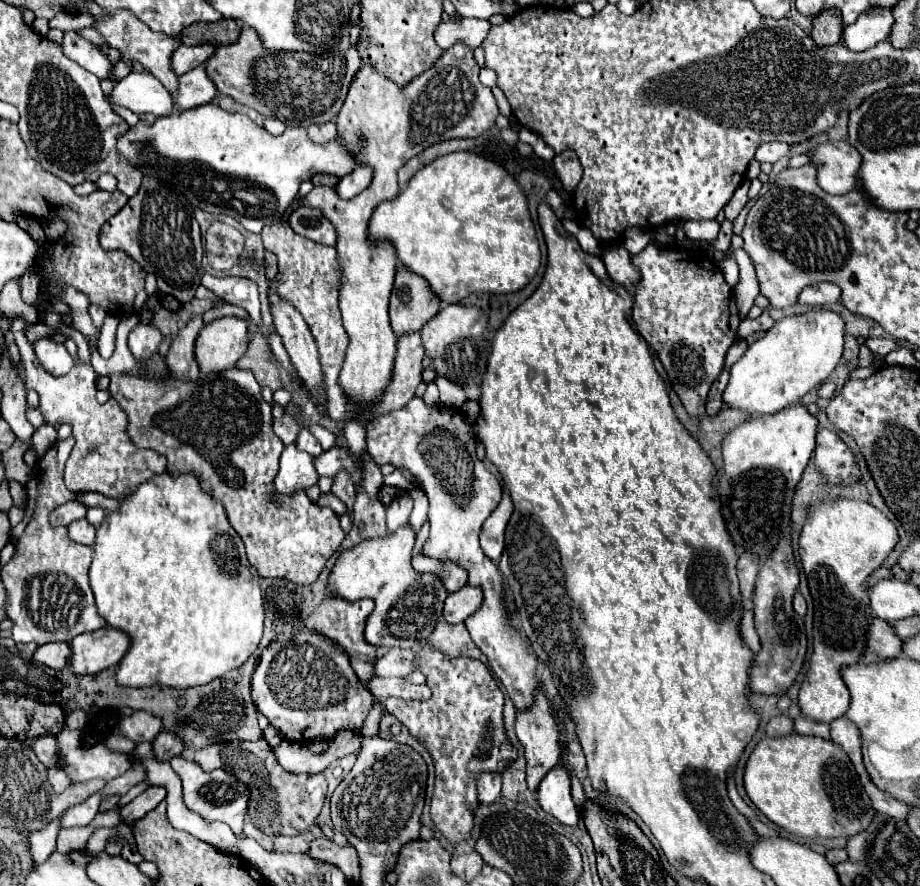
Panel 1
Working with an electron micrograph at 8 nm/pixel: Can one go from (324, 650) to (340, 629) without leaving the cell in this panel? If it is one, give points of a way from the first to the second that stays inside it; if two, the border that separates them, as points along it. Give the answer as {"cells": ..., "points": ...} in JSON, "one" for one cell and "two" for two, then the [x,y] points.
{"cells":"two","points":[[305,628],[324,635],[334,645],[340,646],[340,649],[348,655],[350,665],[354,668],[356,675],[358,675],[360,683],[367,686]]}

